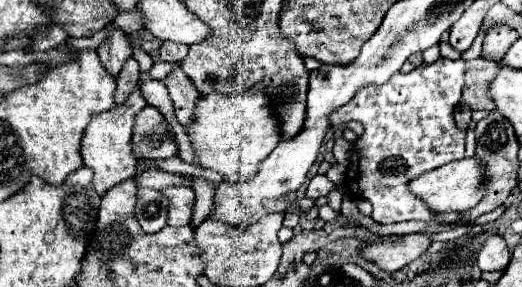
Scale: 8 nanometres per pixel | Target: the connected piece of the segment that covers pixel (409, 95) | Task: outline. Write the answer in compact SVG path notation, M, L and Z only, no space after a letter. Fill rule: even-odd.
M438 58L434 64L420 64L408 74L396 72L382 86L370 84L368 88L360 88L360 92L356 92L356 96L348 104L340 106L334 112L334 116L330 116L332 126L350 120L356 120L364 126L364 132L354 140L352 158L346 172L346 188L352 196L360 196L372 204L374 208L372 218L376 222L394 224L404 220L432 220L436 216L428 210L424 202L420 202L406 190L406 184L412 178L428 172L430 168L438 168L448 162L464 158L466 132L458 130L454 122L454 110L460 100L462 86L464 86L464 60L454 62L448 58Z

